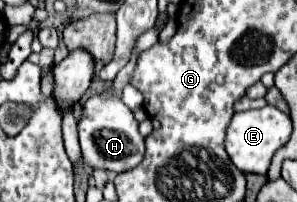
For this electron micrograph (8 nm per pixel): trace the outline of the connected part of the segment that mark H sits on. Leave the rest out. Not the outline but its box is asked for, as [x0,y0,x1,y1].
[78,24,160,174]

